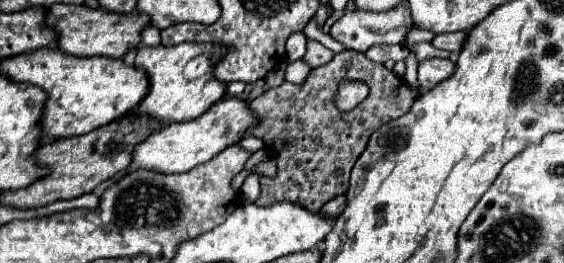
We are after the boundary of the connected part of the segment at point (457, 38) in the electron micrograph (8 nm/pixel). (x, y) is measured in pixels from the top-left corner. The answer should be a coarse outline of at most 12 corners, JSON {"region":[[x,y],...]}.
{"region":[[442,33],[432,39],[436,49],[460,51],[466,33]]}

